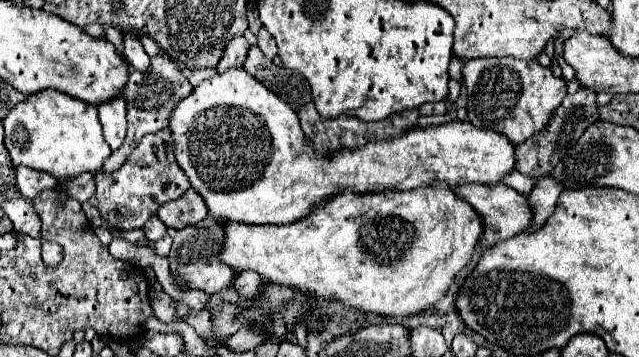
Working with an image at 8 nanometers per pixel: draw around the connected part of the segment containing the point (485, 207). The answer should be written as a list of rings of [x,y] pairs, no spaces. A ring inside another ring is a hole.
[[[504,184],[500,186],[454,186],[452,188],[454,194],[462,200],[466,200],[482,218],[484,222],[484,232],[480,236],[480,246],[482,248],[490,248],[494,246],[498,240],[506,240],[516,236],[522,230],[528,230],[532,224],[532,210],[528,206],[528,198]]]

